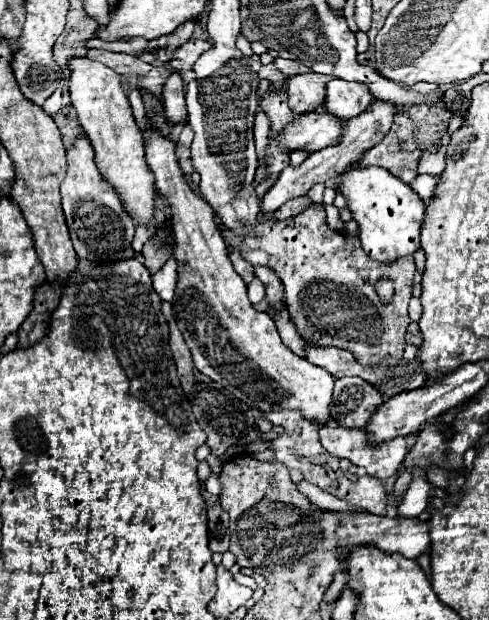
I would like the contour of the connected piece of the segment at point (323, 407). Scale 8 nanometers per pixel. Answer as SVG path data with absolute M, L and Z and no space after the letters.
M148 128L144 132L144 142L146 142L146 162L154 172L156 188L168 200L172 212L172 232L176 238L174 258L178 262L178 282L172 300L172 314L178 324L178 330L182 332L194 356L194 366L204 376L208 376L224 390L228 390L234 398L246 402L252 408L258 408L260 412L296 408L308 420L318 420L318 422L330 420L330 406L332 406L330 390L334 386L334 376L328 374L324 368L310 364L306 358L296 356L290 348L286 348L280 340L274 320L268 314L252 308L246 296L246 282L236 274L228 258L228 246L220 236L214 210L186 184L186 178L174 154L174 142L170 138L160 136L160 132L154 128Z

